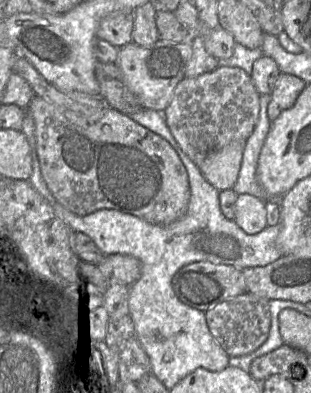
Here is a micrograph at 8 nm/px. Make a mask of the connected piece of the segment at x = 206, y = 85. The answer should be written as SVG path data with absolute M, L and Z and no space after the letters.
M219 65L213 71L202 74L197 77L192 78L184 77L177 84L169 105L163 111L167 126L170 129L174 139L176 140L180 148L183 150L183 152L198 166L212 152L217 151L234 141L247 141L248 138L253 133L254 128L258 122L259 112L260 112L260 94L258 93L252 82L251 75L249 75L246 71L244 71L239 67L229 67L221 65Z

